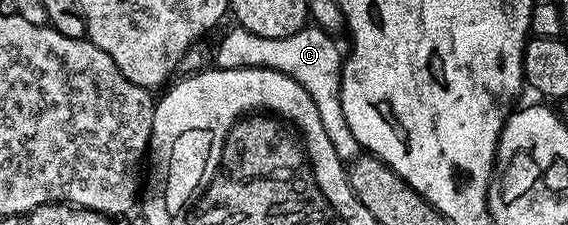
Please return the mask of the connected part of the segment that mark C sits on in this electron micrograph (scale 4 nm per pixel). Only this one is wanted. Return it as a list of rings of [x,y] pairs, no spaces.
[[[239,26],[226,33],[218,44],[212,60],[219,70],[231,70],[242,67],[268,67],[269,70],[283,71],[285,75],[292,76],[300,83],[305,91],[312,96],[316,104],[317,112],[320,114],[321,124],[328,140],[336,148],[344,164],[354,162],[361,157],[362,149],[348,122],[344,118],[343,105],[340,104],[340,84],[342,83],[342,54],[334,42],[331,33],[315,26],[305,26],[296,33],[284,37],[264,37],[248,32]]]

